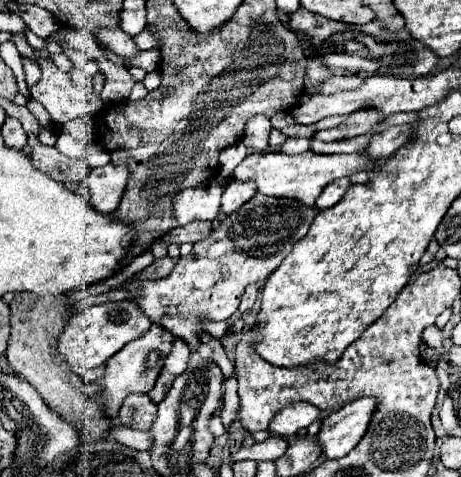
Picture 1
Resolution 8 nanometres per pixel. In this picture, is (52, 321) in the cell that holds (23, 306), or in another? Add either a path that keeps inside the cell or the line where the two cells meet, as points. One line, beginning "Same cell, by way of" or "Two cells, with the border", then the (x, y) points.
Same cell, by way of (35, 314)

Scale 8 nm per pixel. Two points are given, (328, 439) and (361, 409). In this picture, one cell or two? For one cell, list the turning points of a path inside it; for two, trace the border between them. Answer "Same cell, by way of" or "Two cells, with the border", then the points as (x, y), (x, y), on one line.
Same cell, by way of (352, 420)

